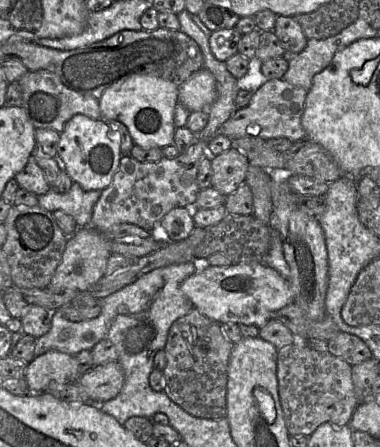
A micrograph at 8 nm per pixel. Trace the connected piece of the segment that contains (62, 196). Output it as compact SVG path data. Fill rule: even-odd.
M73 182L70 190L59 193L51 188L47 193L38 196L38 204L53 212L61 210L72 216L78 228L90 227L92 211L102 190L84 190L78 183Z

